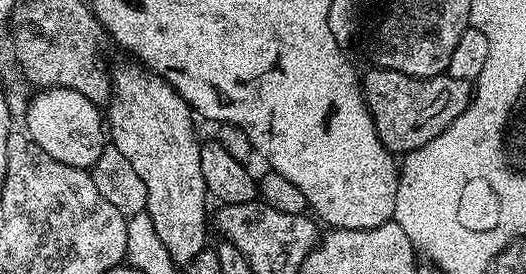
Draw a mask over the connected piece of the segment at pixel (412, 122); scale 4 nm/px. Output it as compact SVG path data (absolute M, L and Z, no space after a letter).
M371 66L361 76L363 97L381 142L392 154L406 154L442 134L471 105L473 84L459 74L430 76L424 80L397 70Z

